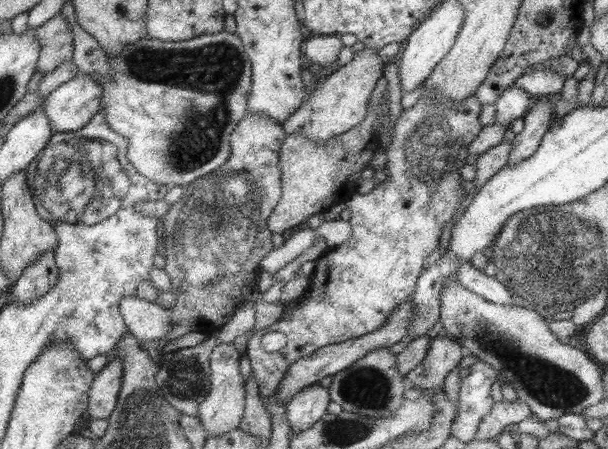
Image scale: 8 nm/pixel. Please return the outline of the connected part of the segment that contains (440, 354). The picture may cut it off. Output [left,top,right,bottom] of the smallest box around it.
[405,336,464,388]

